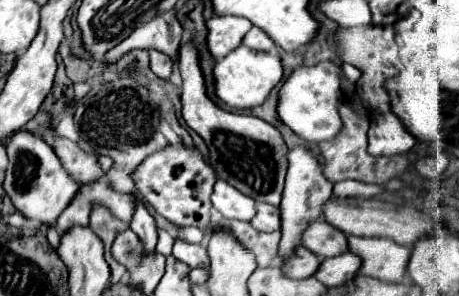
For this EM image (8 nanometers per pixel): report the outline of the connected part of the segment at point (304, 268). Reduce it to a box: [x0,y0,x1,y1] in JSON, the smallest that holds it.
[282,245,320,279]

